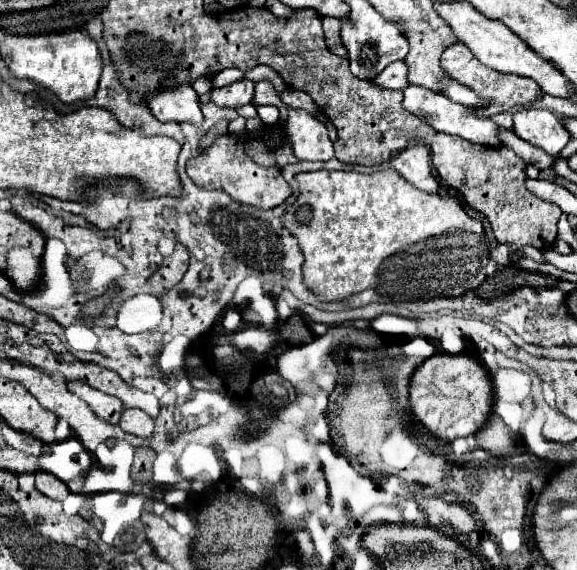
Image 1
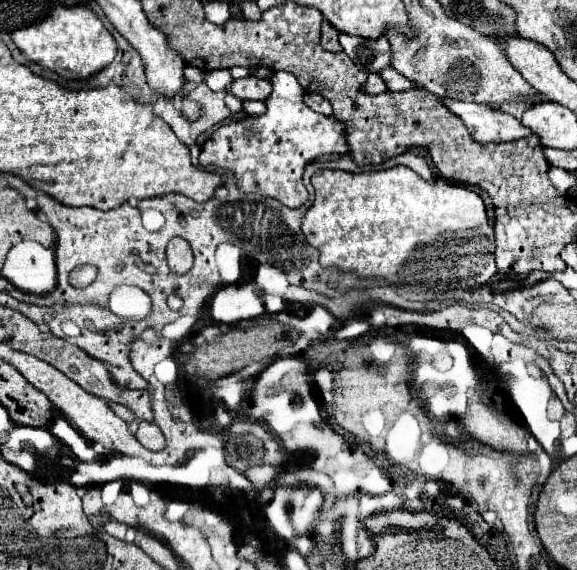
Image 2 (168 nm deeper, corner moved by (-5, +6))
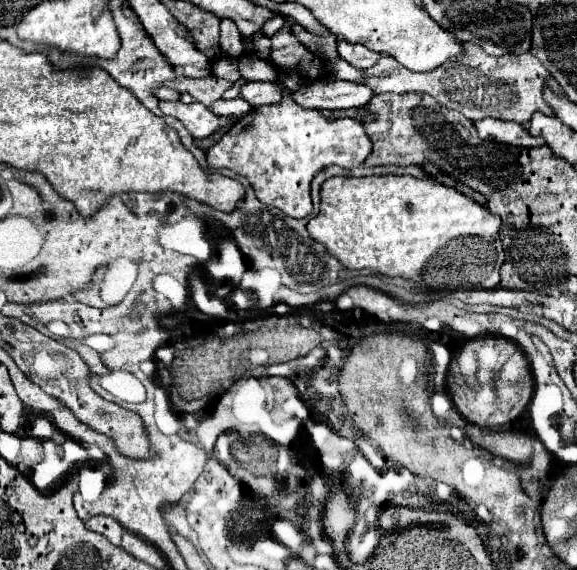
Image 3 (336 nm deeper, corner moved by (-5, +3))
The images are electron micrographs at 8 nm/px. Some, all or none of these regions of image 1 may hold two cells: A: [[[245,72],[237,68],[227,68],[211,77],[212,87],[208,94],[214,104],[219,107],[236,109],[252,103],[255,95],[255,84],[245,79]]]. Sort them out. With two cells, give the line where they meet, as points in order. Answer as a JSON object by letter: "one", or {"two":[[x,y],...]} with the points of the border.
{"A":{"two":[[243,78],[214,88],[211,91]]}}

